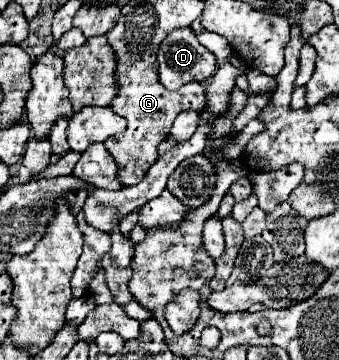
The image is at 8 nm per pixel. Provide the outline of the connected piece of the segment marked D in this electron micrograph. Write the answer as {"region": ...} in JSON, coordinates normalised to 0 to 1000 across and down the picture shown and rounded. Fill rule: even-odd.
{"region":[[[531,78],[472,122],[466,183],[472,228],[525,250],[555,228],[608,228],[637,200],[637,156],[578,111],[566,78]]]}

